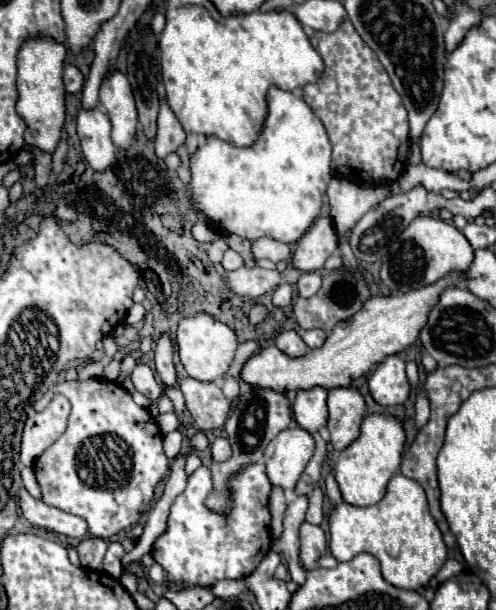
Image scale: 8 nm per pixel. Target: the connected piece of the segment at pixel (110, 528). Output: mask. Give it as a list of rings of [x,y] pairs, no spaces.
[[[105,378],[59,382],[35,402],[35,410],[43,410],[53,394],[67,396],[71,414],[63,436],[35,462],[43,502],[85,518],[89,534],[107,540],[141,520],[151,508],[157,486],[169,476],[163,434],[149,410],[137,406],[117,382]]]

